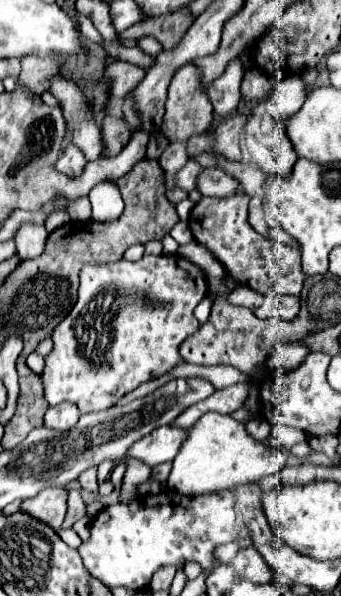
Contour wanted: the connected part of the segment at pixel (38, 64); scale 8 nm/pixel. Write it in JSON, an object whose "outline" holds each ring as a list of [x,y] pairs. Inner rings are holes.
{"outline":[[[27,55],[21,59],[21,73],[17,77],[19,85],[25,85],[31,93],[41,95],[43,91],[49,91],[49,75],[55,75],[59,71],[57,63],[53,59],[43,59],[35,55]]]}

